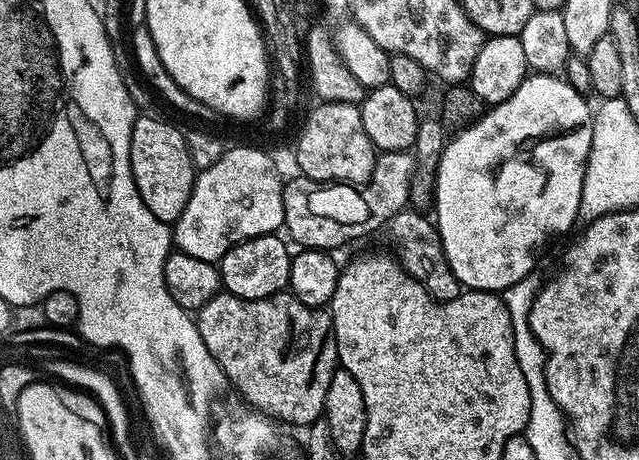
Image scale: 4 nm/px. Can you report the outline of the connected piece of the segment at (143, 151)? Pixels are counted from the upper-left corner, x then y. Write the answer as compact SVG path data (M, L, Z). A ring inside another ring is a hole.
M138 114L131 129L131 149L129 150L131 173L143 197L143 205L155 213L159 221L170 225L187 209L191 189L195 178L195 168L187 151L185 131L165 119L156 119L153 115Z

